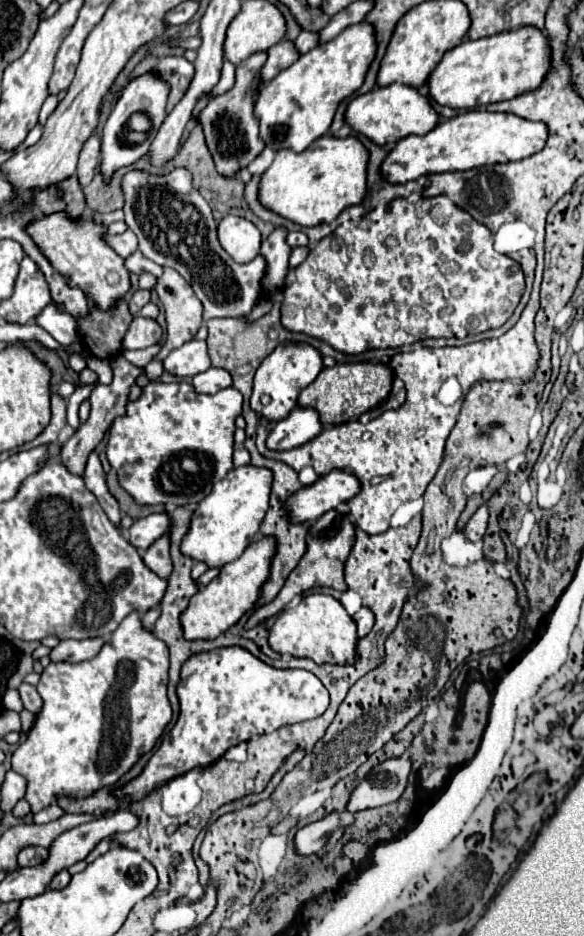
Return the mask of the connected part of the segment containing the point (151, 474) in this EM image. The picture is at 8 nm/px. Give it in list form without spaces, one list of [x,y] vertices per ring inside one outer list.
[[[149,382],[139,400],[127,404],[127,414],[115,418],[109,430],[107,460],[117,472],[117,480],[137,504],[173,504],[195,508],[205,498],[213,484],[233,468],[233,432],[235,418],[241,414],[243,396],[235,388],[219,390],[217,394],[197,394],[191,384]]]

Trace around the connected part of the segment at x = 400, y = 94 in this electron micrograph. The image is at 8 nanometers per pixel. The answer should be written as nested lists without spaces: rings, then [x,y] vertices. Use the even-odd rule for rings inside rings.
[[[395,82],[385,88],[375,86],[371,92],[353,98],[345,110],[345,122],[355,132],[361,132],[375,144],[389,146],[389,144],[395,144],[397,140],[411,136],[411,134],[417,134],[417,136],[427,134],[429,130],[433,130],[437,126],[439,116],[431,108],[429,100],[425,96],[421,96],[415,88]]]

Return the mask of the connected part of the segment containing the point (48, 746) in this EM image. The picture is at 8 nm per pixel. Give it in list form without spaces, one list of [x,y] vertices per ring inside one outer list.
[[[131,612],[119,624],[119,628],[111,634],[111,640],[95,658],[79,664],[51,662],[43,670],[37,684],[37,690],[43,698],[43,708],[39,710],[27,740],[19,744],[11,760],[13,770],[27,780],[25,800],[31,804],[33,812],[47,808],[51,800],[59,796],[79,800],[95,794],[101,788],[113,788],[119,778],[133,768],[141,754],[153,750],[157,738],[163,734],[173,716],[171,704],[167,700],[167,670],[169,648],[151,632],[143,630],[139,612]]]

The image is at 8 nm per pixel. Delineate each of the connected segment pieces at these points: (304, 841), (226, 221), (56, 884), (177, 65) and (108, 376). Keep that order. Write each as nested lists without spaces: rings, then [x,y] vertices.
[[[331,812],[327,814],[325,818],[301,828],[297,834],[295,834],[295,852],[301,854],[301,856],[309,856],[309,854],[315,854],[323,848],[325,840],[329,838],[329,834],[333,830],[337,830],[341,826],[339,822],[339,814],[337,812]]]
[[[225,216],[217,226],[217,236],[223,250],[235,262],[251,262],[259,254],[261,232],[245,218]]]
[[[61,870],[61,872],[57,872],[57,874],[53,876],[49,888],[51,888],[51,890],[61,890],[61,888],[65,888],[65,886],[69,884],[69,880],[71,880],[71,874],[69,874],[67,870]]]
[[[147,54],[131,72],[129,80],[147,74],[147,72],[155,72],[159,74],[159,78],[163,78],[171,92],[169,92],[169,102],[167,102],[167,112],[173,110],[173,106],[185,96],[185,90],[189,88],[189,82],[193,78],[193,64],[187,62],[183,56],[151,56]]]
[[[95,356],[87,358],[87,367],[93,370],[98,376],[98,383],[110,384],[113,378],[109,360],[103,360]]]

